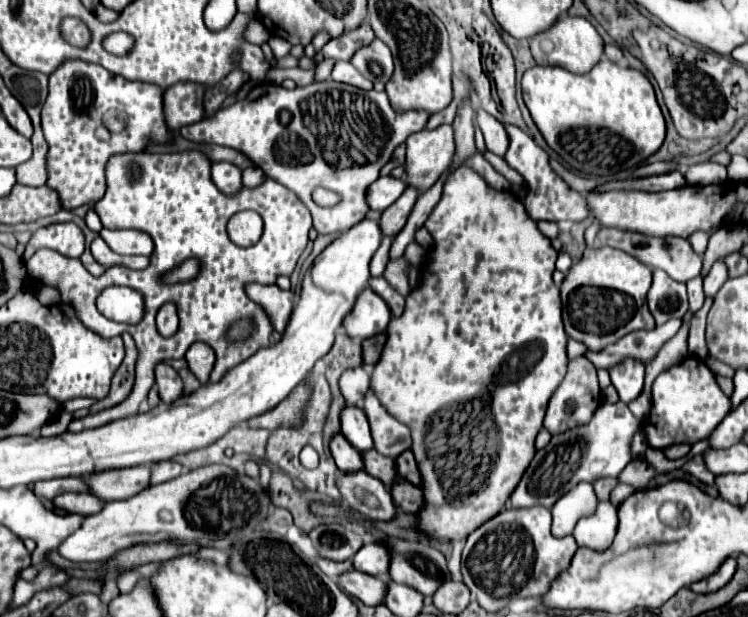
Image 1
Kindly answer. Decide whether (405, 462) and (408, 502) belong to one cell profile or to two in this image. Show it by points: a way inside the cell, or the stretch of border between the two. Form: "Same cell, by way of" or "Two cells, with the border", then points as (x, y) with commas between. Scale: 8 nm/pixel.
Two cells, with the border (398, 477), (403, 478), (403, 480), (406, 480), (407, 482), (414, 484), (415, 486), (420, 486)

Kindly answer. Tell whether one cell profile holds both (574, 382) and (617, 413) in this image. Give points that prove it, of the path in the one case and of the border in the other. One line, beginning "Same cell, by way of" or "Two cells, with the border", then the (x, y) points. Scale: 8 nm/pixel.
Two cells, with the border (552, 437), (574, 427), (589, 423), (593, 414), (595, 414), (597, 408), (603, 402)

